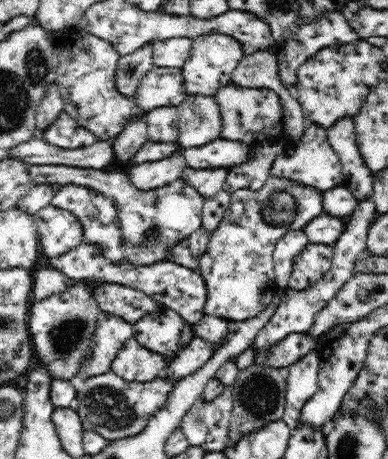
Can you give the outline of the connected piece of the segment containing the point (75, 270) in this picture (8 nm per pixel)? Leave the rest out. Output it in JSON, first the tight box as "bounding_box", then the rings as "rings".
{"bounding_box":[49,243,207,325],"rings":[[[83,243],[61,256],[50,258],[49,264],[64,273],[73,283],[84,281],[92,284],[120,284],[133,290],[140,290],[160,306],[176,311],[184,322],[190,325],[197,323],[203,317],[202,310],[207,291],[203,277],[197,270],[185,268],[172,261],[154,262],[148,266],[136,266],[128,262],[114,265],[102,255],[102,250],[96,245]]]}

